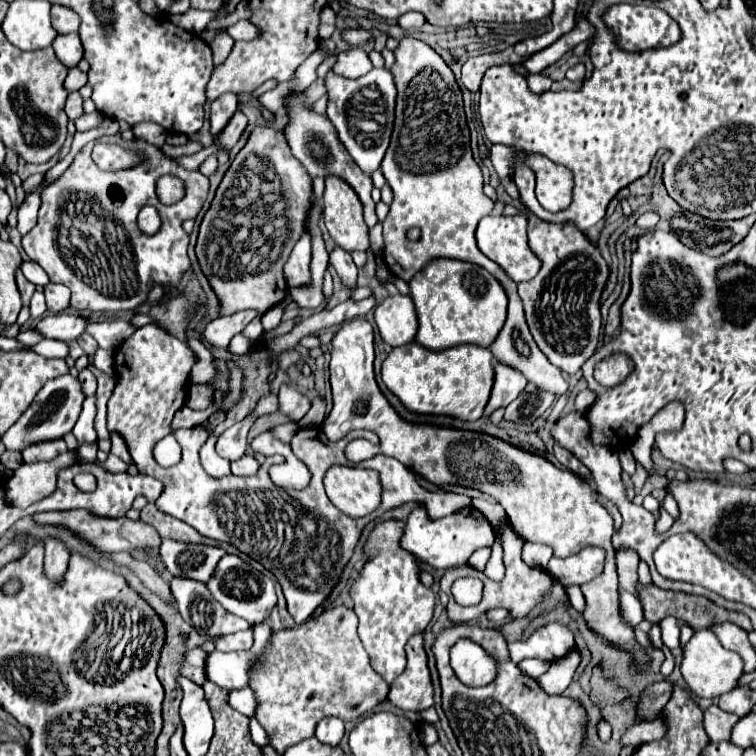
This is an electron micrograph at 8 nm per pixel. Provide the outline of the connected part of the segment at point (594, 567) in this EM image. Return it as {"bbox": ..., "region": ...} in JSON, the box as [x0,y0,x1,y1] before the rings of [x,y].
{"bbox":[547,546,605,586],"region":[[[587,546],[579,554],[573,554],[563,560],[551,558],[547,572],[551,572],[551,576],[559,580],[563,586],[585,584],[603,572],[603,564],[605,564],[605,550],[597,546]]]}

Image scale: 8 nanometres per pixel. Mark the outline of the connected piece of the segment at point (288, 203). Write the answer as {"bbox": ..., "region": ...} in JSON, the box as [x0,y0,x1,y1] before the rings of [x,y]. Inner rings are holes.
{"bbox":[195,128,311,340],"region":[[[255,128],[219,184],[195,244],[201,272],[207,276],[209,286],[219,298],[219,316],[229,316],[245,308],[259,312],[259,316],[243,330],[243,336],[249,340],[257,340],[263,332],[259,318],[281,302],[281,292],[285,292],[283,264],[287,262],[295,240],[299,240],[305,230],[309,206],[311,176],[293,154],[289,154],[283,132]],[[267,194],[281,194],[281,200],[267,204]]]}

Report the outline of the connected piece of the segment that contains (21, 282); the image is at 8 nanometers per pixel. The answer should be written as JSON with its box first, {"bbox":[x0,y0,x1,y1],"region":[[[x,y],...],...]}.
{"bbox":[15,270,35,306],"region":[[[21,270],[15,272],[15,280],[17,280],[17,288],[19,288],[19,294],[21,294],[23,306],[29,306],[29,300],[31,300],[31,296],[35,292],[35,286],[21,274]]]}

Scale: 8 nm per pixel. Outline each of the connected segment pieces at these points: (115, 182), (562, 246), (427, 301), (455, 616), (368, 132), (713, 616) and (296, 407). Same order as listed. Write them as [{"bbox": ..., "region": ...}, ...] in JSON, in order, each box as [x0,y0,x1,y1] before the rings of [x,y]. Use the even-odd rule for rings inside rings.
[{"bbox":[23,134,209,310],"region":[[[117,134],[103,136],[85,144],[71,166],[53,184],[41,190],[39,222],[23,236],[23,250],[47,272],[51,282],[65,284],[71,290],[73,310],[133,310],[145,302],[147,292],[157,284],[175,288],[189,268],[189,234],[181,224],[183,220],[199,214],[207,198],[207,190],[209,180],[201,172],[179,168],[157,146],[137,138],[125,142]],[[97,142],[111,142],[127,150],[137,150],[145,160],[129,170],[99,170],[91,160],[91,150]],[[163,174],[177,176],[185,182],[185,196],[177,204],[165,206],[155,194],[155,184]],[[147,204],[155,206],[161,216],[161,228],[153,236],[141,232],[137,226],[137,214]]]},{"bbox":[519,208,609,370],"region":[[[525,208],[529,218],[529,246],[541,260],[539,274],[529,282],[519,282],[519,296],[523,300],[525,318],[529,330],[541,348],[541,352],[561,370],[579,370],[583,362],[595,352],[601,332],[601,316],[599,316],[599,298],[609,278],[609,268],[599,252],[599,248],[573,224],[553,224],[537,218],[531,210]]]},{"bbox":[409,258,507,350],"region":[[[437,258],[409,282],[409,288],[419,318],[415,340],[429,350],[447,350],[467,342],[487,348],[503,328],[507,314],[505,290],[481,266],[453,258]]]},{"bbox":[441,526,553,622],"region":[[[505,526],[503,532],[501,532],[501,542],[503,542],[503,550],[505,550],[505,578],[501,582],[493,582],[489,580],[483,572],[471,568],[471,566],[461,566],[461,568],[453,568],[453,570],[447,570],[441,578],[441,590],[449,596],[449,604],[447,604],[447,614],[449,614],[449,620],[451,622],[469,622],[473,620],[475,616],[479,614],[485,614],[487,610],[491,608],[505,608],[513,620],[519,620],[519,618],[525,618],[543,598],[547,598],[547,594],[551,592],[553,588],[553,578],[543,572],[541,568],[531,568],[527,566],[523,560],[521,560],[521,554],[519,554],[519,546],[523,546],[523,540],[511,530],[511,526]],[[459,576],[475,576],[483,582],[483,600],[477,604],[477,606],[459,606],[453,596],[451,596],[451,584],[459,578]]]},{"bbox":[325,68,397,174],"region":[[[373,68],[369,74],[357,80],[349,80],[329,70],[325,76],[325,88],[329,98],[327,116],[331,118],[341,142],[365,174],[375,172],[385,156],[393,130],[393,108],[397,90],[393,86],[391,72],[387,72],[385,68]]]},{"bbox":[637,584,751,632],"region":[[[639,584],[637,590],[639,590],[641,606],[643,606],[643,616],[645,616],[645,620],[649,620],[649,622],[653,622],[653,624],[659,622],[659,620],[663,620],[665,616],[675,616],[675,618],[679,618],[681,622],[689,624],[693,630],[709,628],[709,626],[715,624],[715,622],[733,622],[733,624],[737,624],[739,628],[751,632],[751,622],[749,622],[749,618],[747,618],[745,614],[725,610],[725,608],[713,604],[711,600],[707,600],[707,598],[703,598],[703,596],[693,596],[693,594],[685,594],[685,592],[661,590],[661,588],[653,586],[653,584],[649,584],[649,586],[641,586],[641,584]]]},{"bbox":[279,386,311,422],"region":[[[281,386],[281,392],[279,392],[279,412],[281,414],[299,422],[307,414],[309,408],[311,408],[311,404],[303,394],[299,394],[297,390],[293,390],[289,386]]]}]

